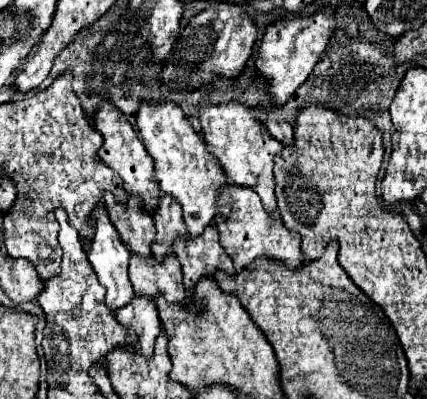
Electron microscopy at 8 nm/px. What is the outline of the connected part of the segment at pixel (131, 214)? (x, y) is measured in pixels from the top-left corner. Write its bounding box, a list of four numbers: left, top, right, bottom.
[105,193,155,257]

